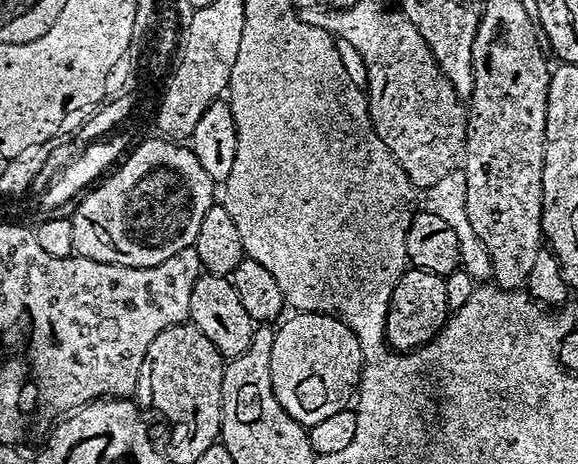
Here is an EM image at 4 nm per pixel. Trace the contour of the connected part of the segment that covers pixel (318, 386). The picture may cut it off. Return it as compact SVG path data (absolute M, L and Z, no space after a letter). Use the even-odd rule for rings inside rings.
M293 314L272 336L269 385L277 405L297 425L312 426L323 422L327 414L335 414L335 410L346 407L354 399L357 381L361 378L361 352L344 325L324 315Z

